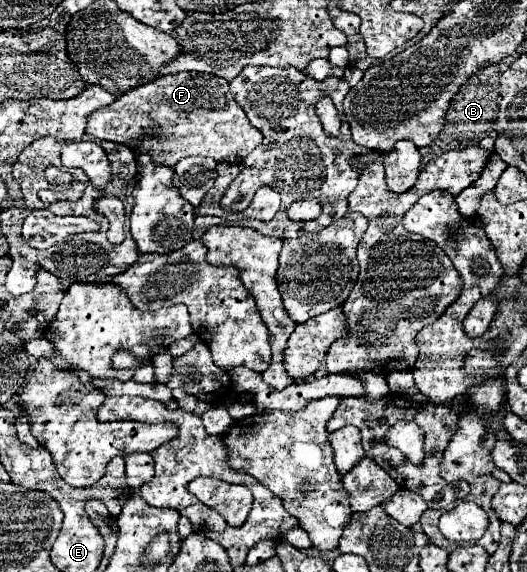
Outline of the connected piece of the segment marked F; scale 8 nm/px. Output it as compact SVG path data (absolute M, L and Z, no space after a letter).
M177 72L171 76L161 76L145 86L137 86L135 90L121 94L115 102L111 102L111 106L89 114L85 134L91 134L99 140L125 144L135 150L135 154L153 152L153 160L159 166L169 168L173 168L185 156L209 156L215 162L241 164L243 158L253 152L263 140L263 134L249 124L245 112L231 96L229 82L225 78L217 78L205 72Z

